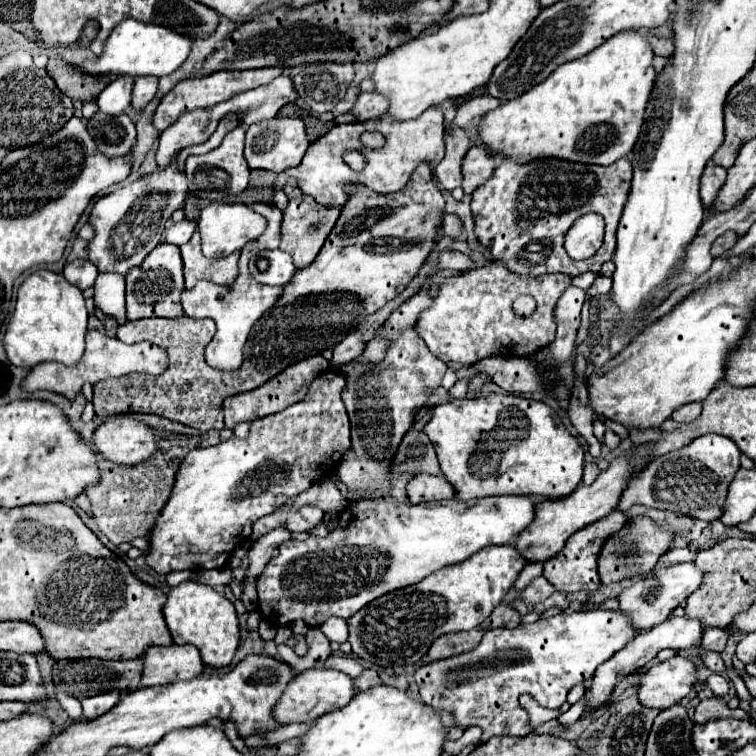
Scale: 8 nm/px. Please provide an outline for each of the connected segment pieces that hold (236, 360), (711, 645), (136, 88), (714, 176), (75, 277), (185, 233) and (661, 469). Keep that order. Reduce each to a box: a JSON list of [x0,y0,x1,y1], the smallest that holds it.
[[182,204,284,372],[702,626,730,652],[132,78,158,110],[700,162,726,208],[64,258,98,290],[166,220,196,246],[618,434,740,522]]

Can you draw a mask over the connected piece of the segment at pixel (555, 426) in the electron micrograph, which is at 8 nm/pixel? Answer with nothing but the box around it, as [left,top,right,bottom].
[424,394,584,500]

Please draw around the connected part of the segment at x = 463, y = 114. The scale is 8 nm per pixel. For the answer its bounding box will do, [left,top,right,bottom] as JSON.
[448,94,500,134]

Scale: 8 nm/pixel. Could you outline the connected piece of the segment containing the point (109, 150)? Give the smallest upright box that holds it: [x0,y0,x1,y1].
[88,112,136,158]

